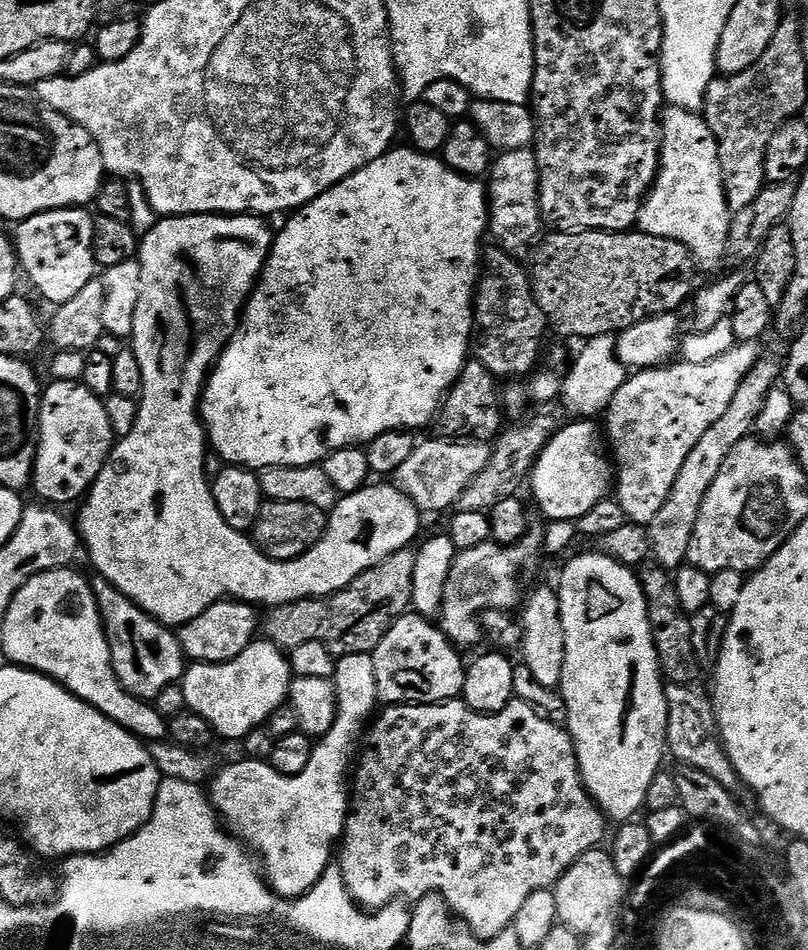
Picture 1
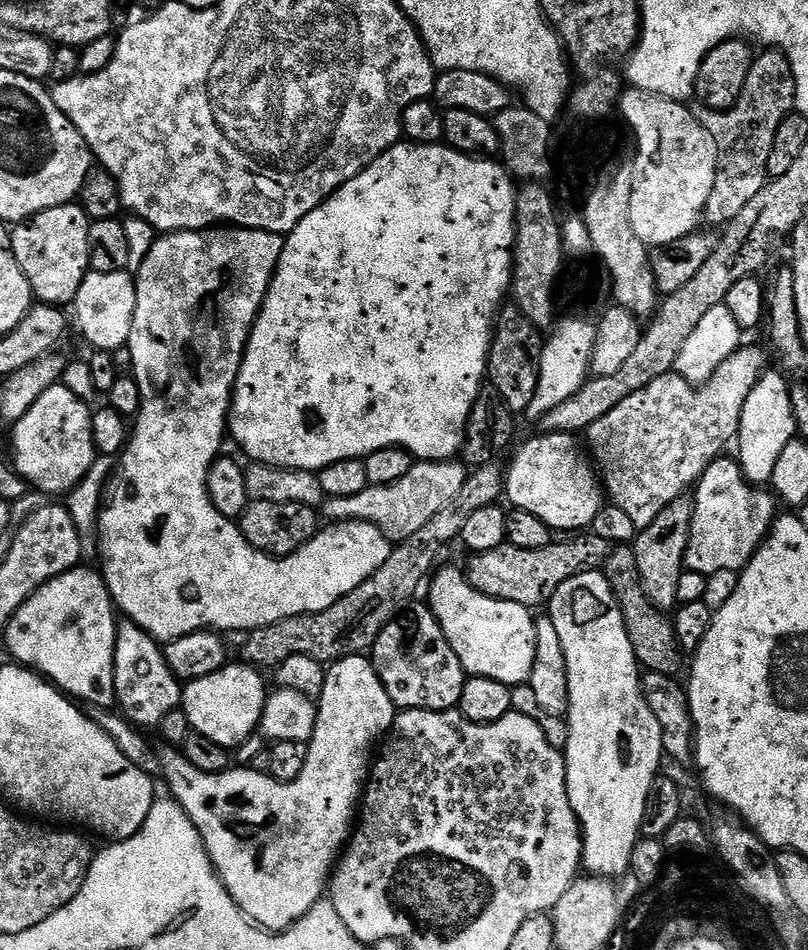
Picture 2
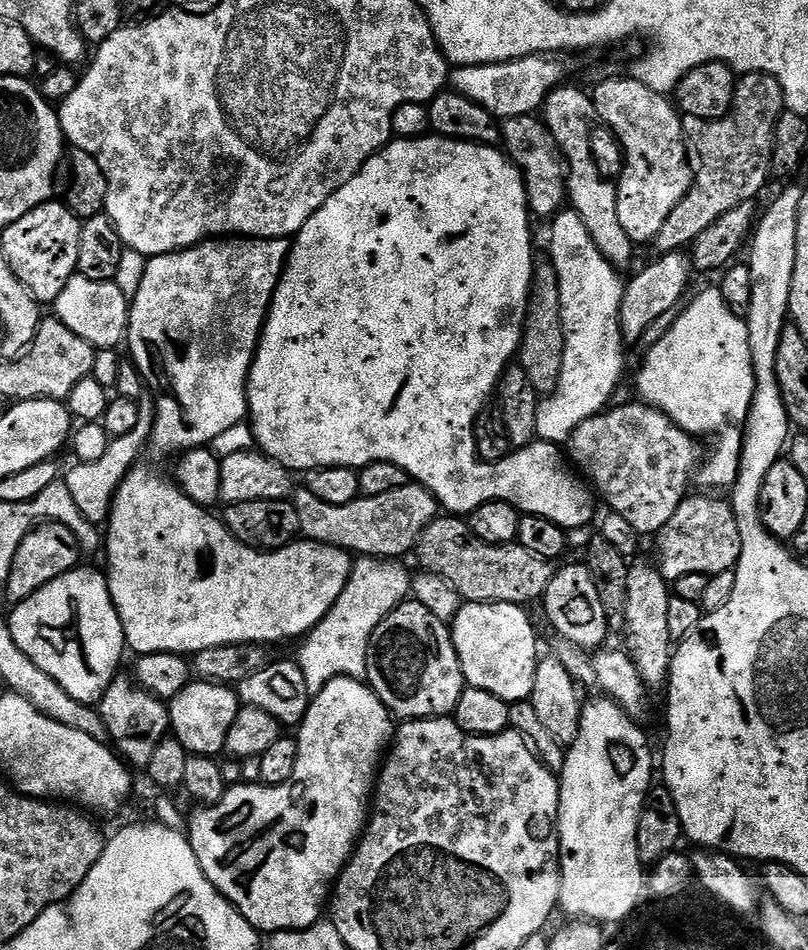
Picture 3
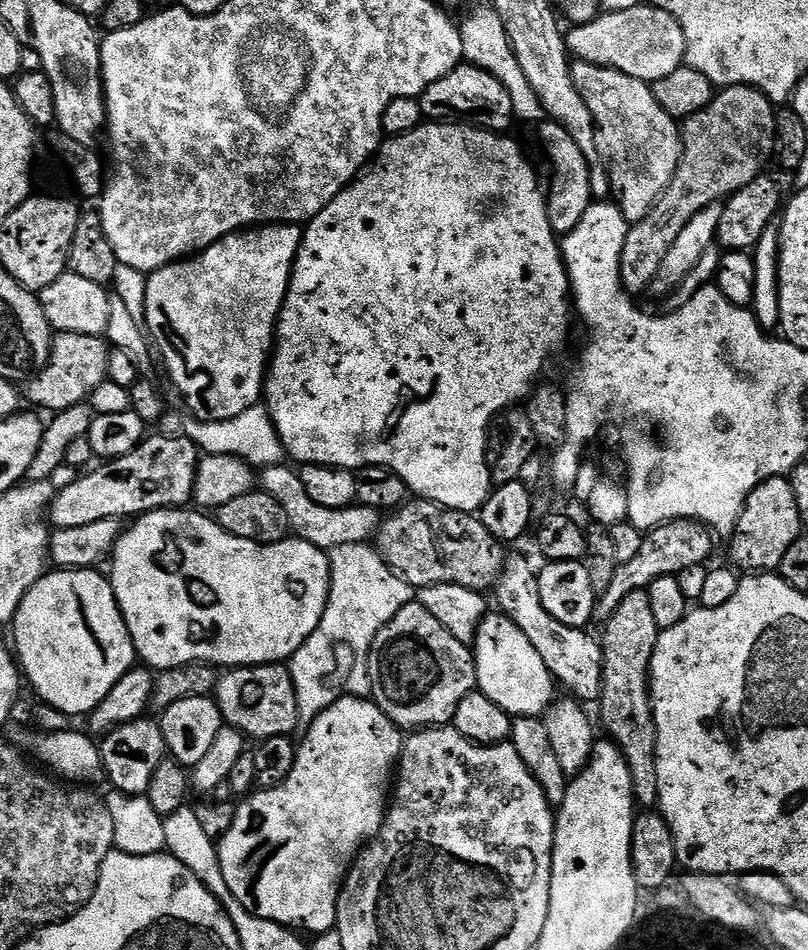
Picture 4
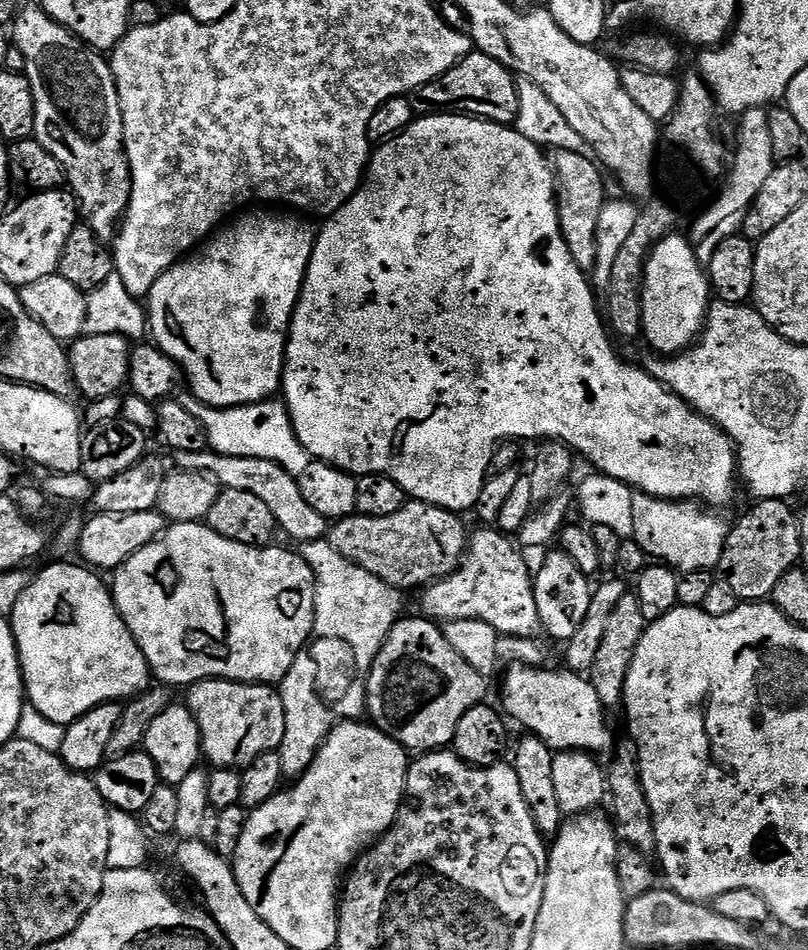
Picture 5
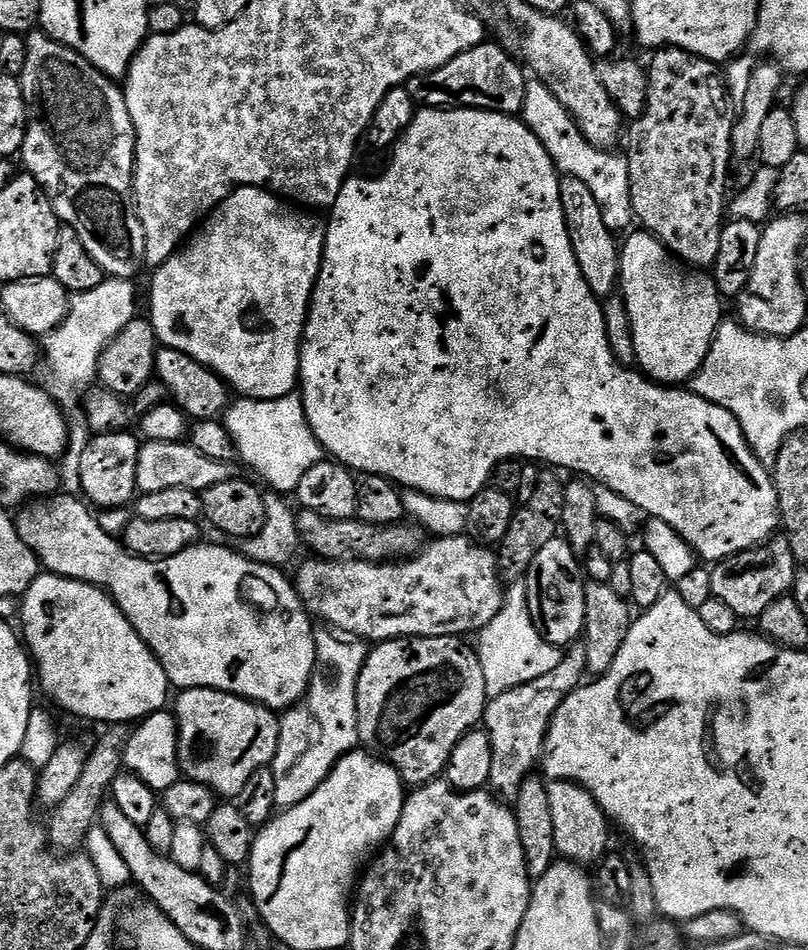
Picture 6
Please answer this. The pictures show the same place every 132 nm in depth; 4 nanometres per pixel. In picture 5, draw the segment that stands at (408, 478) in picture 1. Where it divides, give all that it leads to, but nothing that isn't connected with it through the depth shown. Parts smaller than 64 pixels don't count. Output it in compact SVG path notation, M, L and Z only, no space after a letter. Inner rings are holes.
M214 451L207 452L177 452L174 459L181 469L190 472L207 472L220 483L221 489L233 488L234 490L246 490L246 494L255 494L262 498L266 506L274 513L277 529L284 532L295 542L306 540L323 540L328 535L330 521L306 498L302 498L300 481L297 477L288 473L285 468L278 466L278 462L266 462L266 458L238 458L237 456L220 456Z

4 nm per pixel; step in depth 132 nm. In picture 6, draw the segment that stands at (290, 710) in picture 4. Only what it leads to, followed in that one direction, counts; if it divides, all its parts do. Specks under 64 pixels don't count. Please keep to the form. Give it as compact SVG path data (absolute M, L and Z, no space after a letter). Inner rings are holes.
M185 688L177 696L174 715L183 779L206 786L217 797L235 798L254 770L271 765L278 750L280 716L264 704L213 688Z

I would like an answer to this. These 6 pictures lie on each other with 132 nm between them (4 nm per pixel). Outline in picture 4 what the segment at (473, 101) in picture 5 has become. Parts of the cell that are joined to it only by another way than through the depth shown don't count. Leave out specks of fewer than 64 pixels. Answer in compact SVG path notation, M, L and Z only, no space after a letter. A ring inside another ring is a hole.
M461 62L450 74L438 78L419 96L424 120L433 124L469 124L471 128L483 128L485 132L504 134L514 124L511 98L507 88L486 70Z

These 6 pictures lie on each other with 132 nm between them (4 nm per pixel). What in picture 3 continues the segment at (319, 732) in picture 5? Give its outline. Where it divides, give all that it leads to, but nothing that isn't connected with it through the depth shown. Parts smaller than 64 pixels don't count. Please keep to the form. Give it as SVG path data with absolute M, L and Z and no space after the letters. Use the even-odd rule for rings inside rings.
M360 558L353 563L352 573L334 606L325 614L323 620L308 633L300 648L298 663L306 678L309 692L320 692L328 682L339 676L349 676L364 680L368 674L368 643L374 630L388 617L398 605L409 599L413 577L403 568L403 563L388 558Z

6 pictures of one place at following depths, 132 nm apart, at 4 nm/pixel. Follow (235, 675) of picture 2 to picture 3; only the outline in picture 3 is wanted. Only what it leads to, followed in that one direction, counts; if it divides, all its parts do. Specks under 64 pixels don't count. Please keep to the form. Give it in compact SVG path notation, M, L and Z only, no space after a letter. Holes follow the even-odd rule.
M190 682L170 702L170 715L172 718L171 735L184 743L184 747L194 756L219 757L225 751L226 734L230 734L230 726L234 726L234 718L241 710L239 695L227 684L206 684L203 682Z

